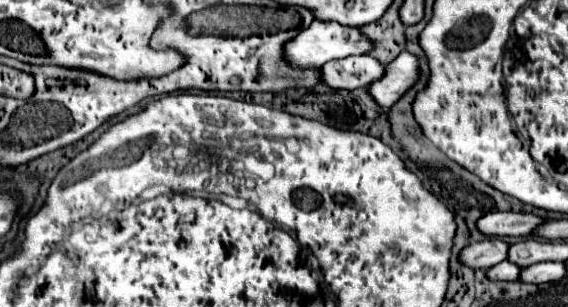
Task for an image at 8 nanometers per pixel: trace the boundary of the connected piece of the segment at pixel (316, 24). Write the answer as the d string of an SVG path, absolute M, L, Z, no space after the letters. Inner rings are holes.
M315 19L309 29L301 31L301 35L297 35L297 39L293 39L289 47L285 47L289 61L299 67L321 67L333 59L345 59L351 55L369 55L371 51L375 51L375 43L367 35L363 35L357 27L345 27L341 23L321 19Z

